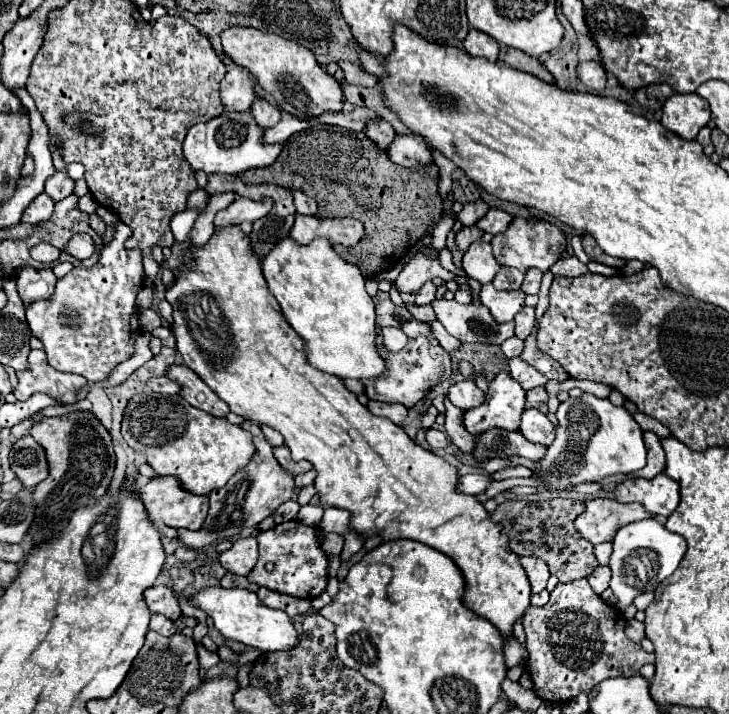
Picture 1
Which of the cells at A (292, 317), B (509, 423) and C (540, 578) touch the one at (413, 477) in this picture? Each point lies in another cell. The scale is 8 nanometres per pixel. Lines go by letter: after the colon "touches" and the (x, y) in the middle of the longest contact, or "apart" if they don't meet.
A: touches (293, 327)
B: apart
C: touches (525, 574)

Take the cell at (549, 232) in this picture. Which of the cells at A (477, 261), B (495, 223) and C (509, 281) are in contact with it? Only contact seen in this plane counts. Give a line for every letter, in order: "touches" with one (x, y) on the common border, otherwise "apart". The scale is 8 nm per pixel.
A: touches (493, 254)
B: touches (505, 229)
C: touches (514, 267)

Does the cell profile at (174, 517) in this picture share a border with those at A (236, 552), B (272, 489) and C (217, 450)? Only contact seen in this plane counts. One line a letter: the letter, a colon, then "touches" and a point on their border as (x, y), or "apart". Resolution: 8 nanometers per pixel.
A: apart
B: touches (203, 521)
C: touches (181, 485)

